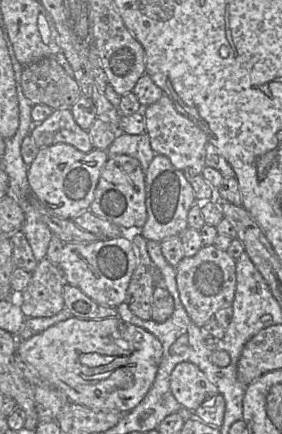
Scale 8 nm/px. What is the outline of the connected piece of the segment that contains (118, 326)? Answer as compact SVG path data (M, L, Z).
M72 317L21 340L16 354L29 364L43 381L62 391L71 403L93 410L125 414L135 408L150 390L163 356L163 347L154 335L118 317L100 320Z

